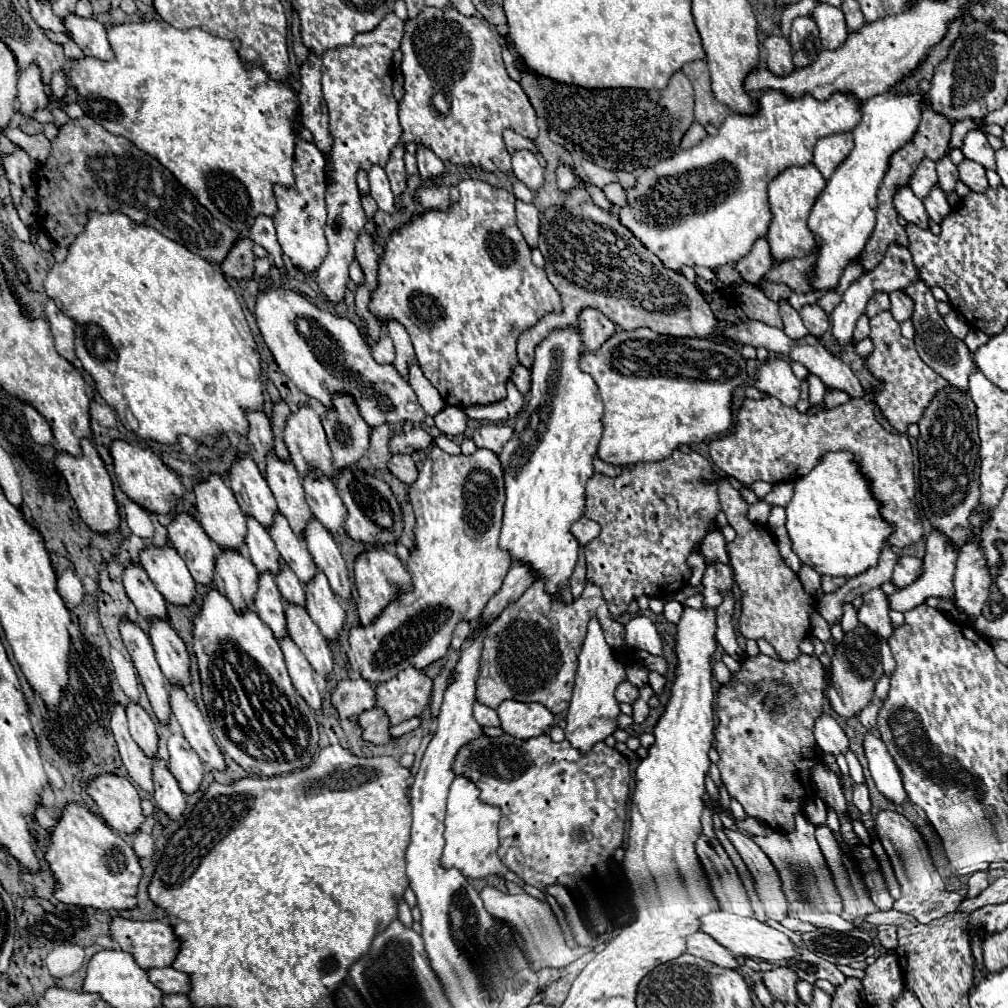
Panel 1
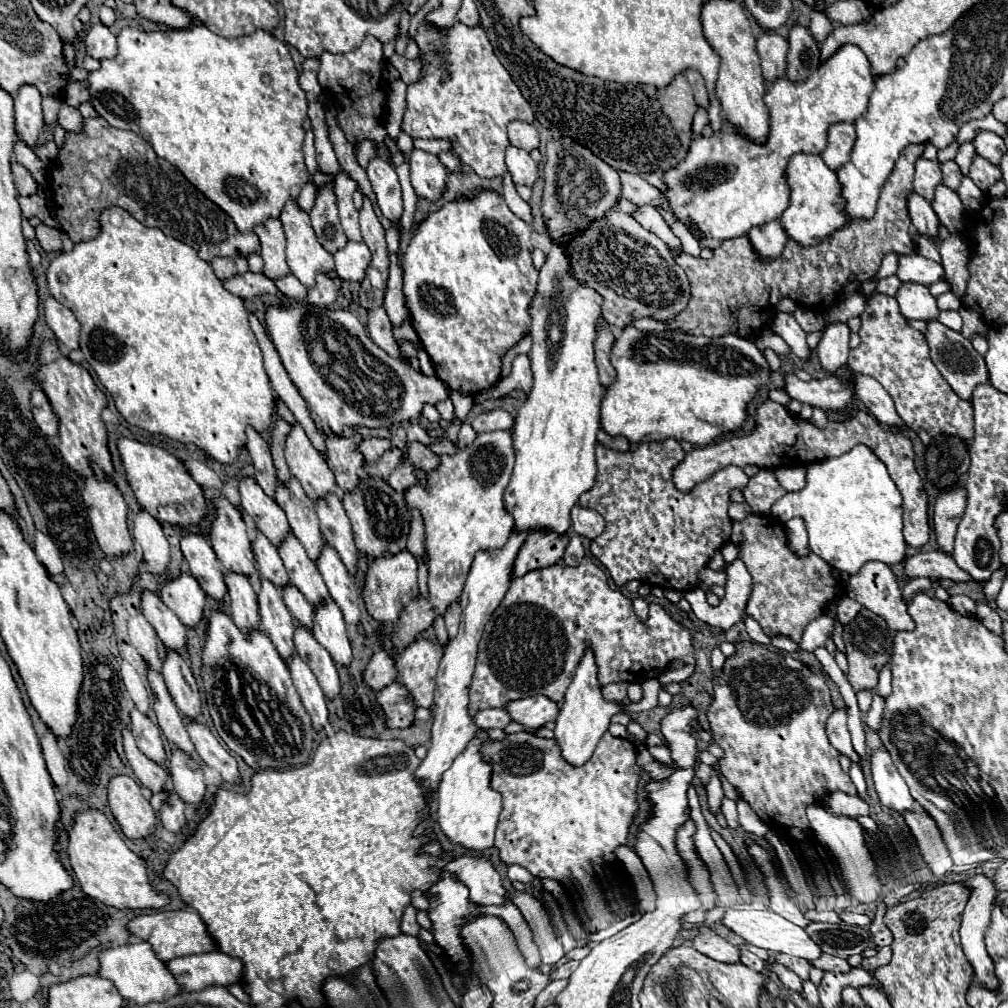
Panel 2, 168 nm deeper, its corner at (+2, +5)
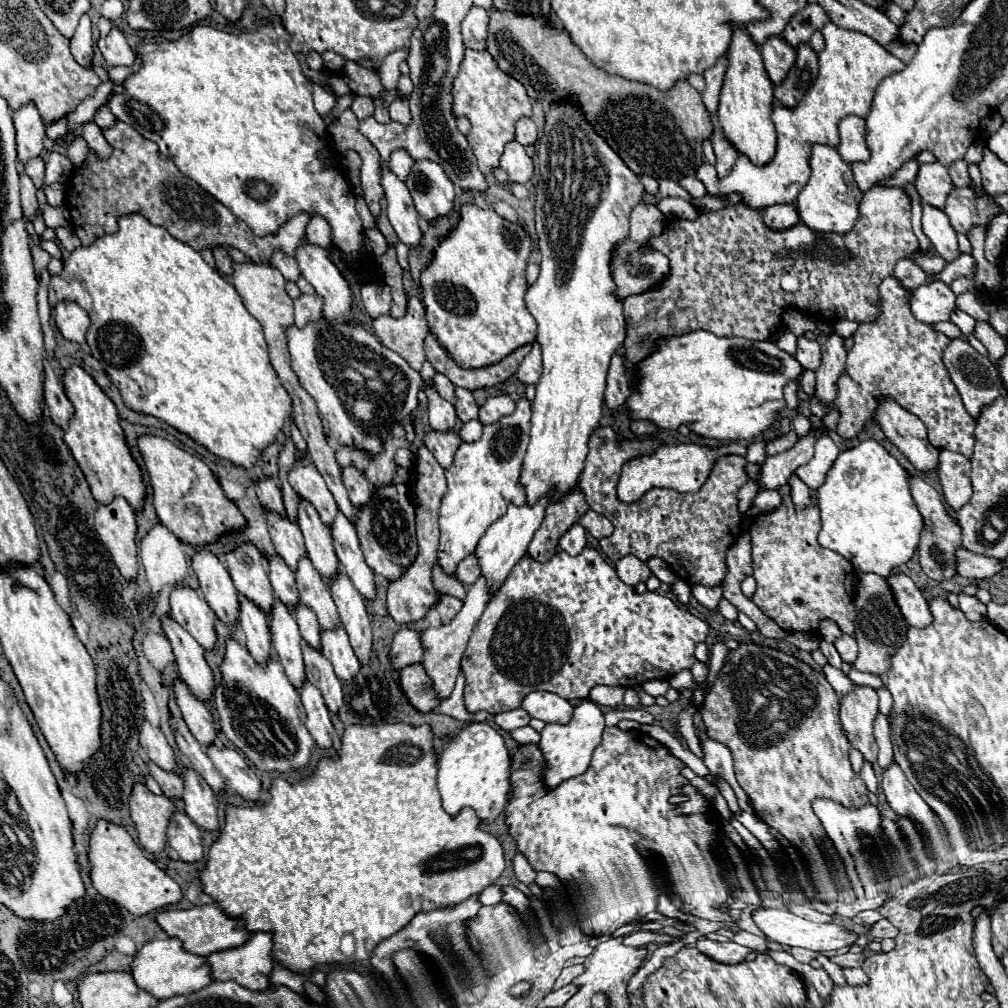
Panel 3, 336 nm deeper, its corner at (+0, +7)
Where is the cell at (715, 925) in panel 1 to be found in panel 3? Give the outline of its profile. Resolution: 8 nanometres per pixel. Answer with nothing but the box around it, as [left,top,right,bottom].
[752,908,858,952]

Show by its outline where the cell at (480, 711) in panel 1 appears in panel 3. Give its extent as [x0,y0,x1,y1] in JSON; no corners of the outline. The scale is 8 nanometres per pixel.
[494,708,530,730]

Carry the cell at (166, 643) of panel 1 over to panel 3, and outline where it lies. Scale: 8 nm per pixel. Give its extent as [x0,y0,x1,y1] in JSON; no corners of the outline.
[174,678,216,748]

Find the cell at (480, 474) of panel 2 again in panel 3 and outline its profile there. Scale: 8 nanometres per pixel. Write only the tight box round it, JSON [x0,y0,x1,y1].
[438,398,530,574]

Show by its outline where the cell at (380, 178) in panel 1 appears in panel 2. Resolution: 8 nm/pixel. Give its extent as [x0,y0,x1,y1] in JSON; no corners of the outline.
[366,158,402,224]

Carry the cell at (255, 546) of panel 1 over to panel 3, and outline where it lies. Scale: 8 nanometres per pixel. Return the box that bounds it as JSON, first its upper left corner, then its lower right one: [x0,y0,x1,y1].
[268,554,298,606]

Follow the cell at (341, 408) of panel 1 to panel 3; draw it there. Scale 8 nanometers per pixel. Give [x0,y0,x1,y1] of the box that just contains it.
[342,466,372,508]

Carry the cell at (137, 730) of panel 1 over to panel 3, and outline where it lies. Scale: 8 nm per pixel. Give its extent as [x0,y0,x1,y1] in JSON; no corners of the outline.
[140,720,176,770]

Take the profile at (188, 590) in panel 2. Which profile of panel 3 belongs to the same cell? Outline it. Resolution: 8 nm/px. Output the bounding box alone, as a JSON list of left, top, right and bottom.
[170,586,216,650]

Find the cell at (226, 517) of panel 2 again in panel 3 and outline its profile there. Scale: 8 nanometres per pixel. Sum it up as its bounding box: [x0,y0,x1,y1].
[222,542,274,614]

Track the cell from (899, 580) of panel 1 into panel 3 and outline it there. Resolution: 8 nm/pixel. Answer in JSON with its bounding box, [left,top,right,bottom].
[956,548,1004,580]

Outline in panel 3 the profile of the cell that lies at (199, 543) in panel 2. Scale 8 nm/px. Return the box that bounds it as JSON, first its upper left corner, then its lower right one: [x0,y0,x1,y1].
[192,548,238,624]

